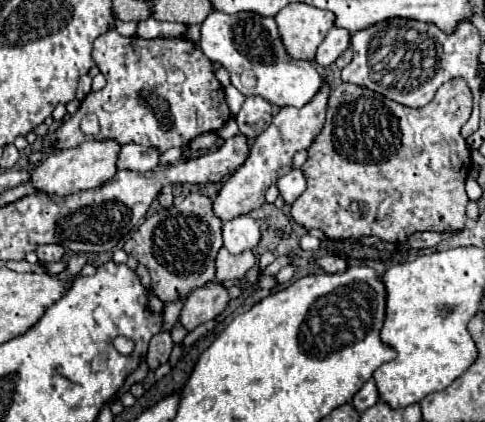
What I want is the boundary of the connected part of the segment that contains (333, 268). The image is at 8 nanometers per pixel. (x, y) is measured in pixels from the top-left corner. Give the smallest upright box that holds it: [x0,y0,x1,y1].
[318,254,346,274]

